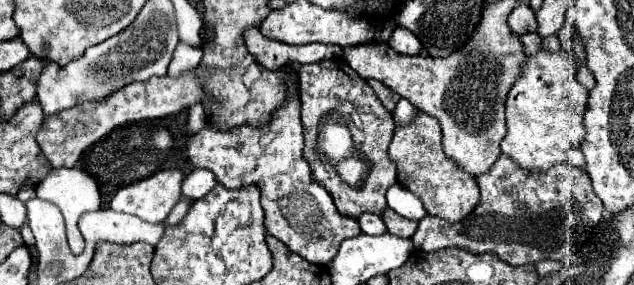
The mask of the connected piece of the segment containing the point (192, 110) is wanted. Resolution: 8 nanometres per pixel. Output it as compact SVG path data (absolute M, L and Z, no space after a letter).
M194 104L188 109L187 131L190 135L199 132L206 124L206 115L202 104Z

